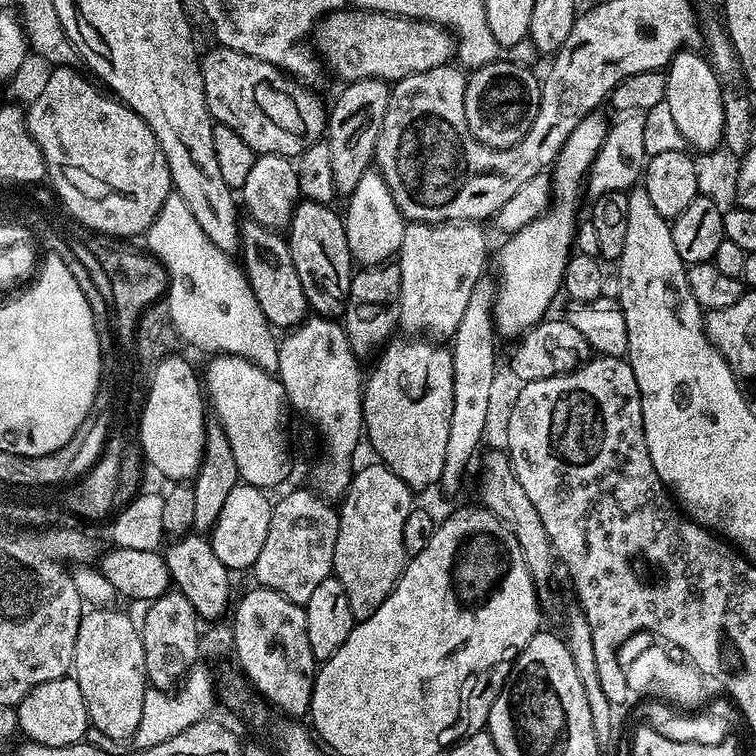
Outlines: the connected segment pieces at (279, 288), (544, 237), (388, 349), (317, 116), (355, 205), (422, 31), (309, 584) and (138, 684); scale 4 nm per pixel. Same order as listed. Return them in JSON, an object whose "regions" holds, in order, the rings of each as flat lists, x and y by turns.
{"regions":[[[251,218,245,219,240,226,238,256,244,276,250,282,250,290,254,290,254,298,258,298,258,306,262,306,262,314,273,329,291,330,309,319,306,290,302,290,298,270,294,270,294,258,288,249,287,239,277,229,262,226]],[[600,114,582,118,578,126,574,126,570,138,566,138,550,169,552,199,548,211,543,212,534,222,516,228,513,236,497,252,495,249,496,301,493,304,493,322,501,337,523,336,528,329,549,315,548,307,552,299,561,295,566,262,574,252,578,223,576,211,580,208,580,195,585,195,588,171,596,161,609,127,609,121,604,121]],[[393,338,380,349,378,355,375,357,374,363,376,365,372,368,372,373,367,373,366,379,362,385,364,394,364,431,366,433,366,440,372,443,372,448,377,452,379,463,387,466,390,470,394,470,394,474,398,474,398,478,402,478,402,482,409,484,414,490,420,488,428,488,439,485,442,478,443,466,445,466,446,457,446,442,449,441,450,435,450,420,454,409,454,362,452,361,451,351,447,347,439,348,439,343,433,342,428,338,402,338,406,340,399,340]],[[220,45,212,48,201,57,200,73,203,78,203,92,206,94,208,112,213,121,230,126,257,154,269,152,296,158,325,135,326,104,312,93,311,87,305,86,272,63,262,62,252,55,242,54,241,51,230,50]],[[370,170,362,174,358,186,346,198,348,209,343,209,346,246,350,246,353,261,360,266,379,266,389,263,402,246,402,236,406,221,390,194,386,178,379,170]],[[348,11,328,13,314,29,314,48,319,59,327,67,329,64,333,74,341,76,341,81,375,78,395,82,410,74,443,68,453,59,453,33,439,24,411,20,408,16,391,16,388,12]],[[307,491,288,492,273,503,266,542,250,569,259,587,280,592,301,606,307,604,320,583,333,575,334,542,338,542,340,521,339,511,325,497]],[[92,610,81,619,72,659,74,679,82,690,82,698,86,698,91,727,110,738,131,741,138,722,142,722,148,675,137,621,114,611]]]}

